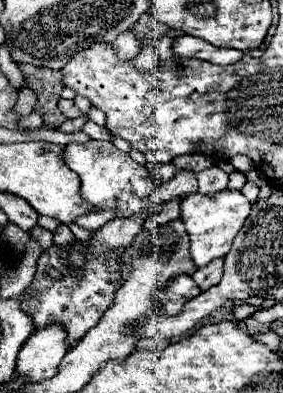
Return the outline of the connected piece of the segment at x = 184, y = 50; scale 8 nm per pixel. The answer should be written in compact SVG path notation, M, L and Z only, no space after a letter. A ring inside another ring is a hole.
M187 34L177 36L173 40L173 52L179 58L199 58L199 60L207 60L207 62L219 64L219 66L237 62L243 56L239 50L219 50L219 48L211 46L209 42L195 38L195 36L187 36Z

